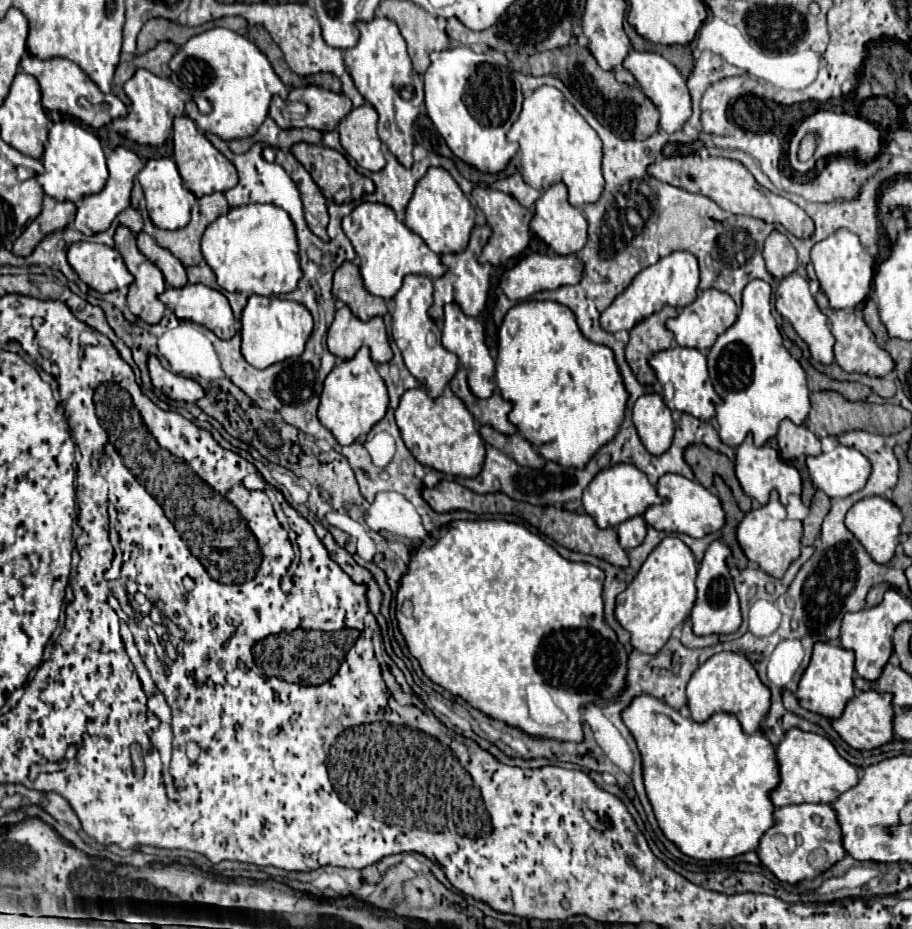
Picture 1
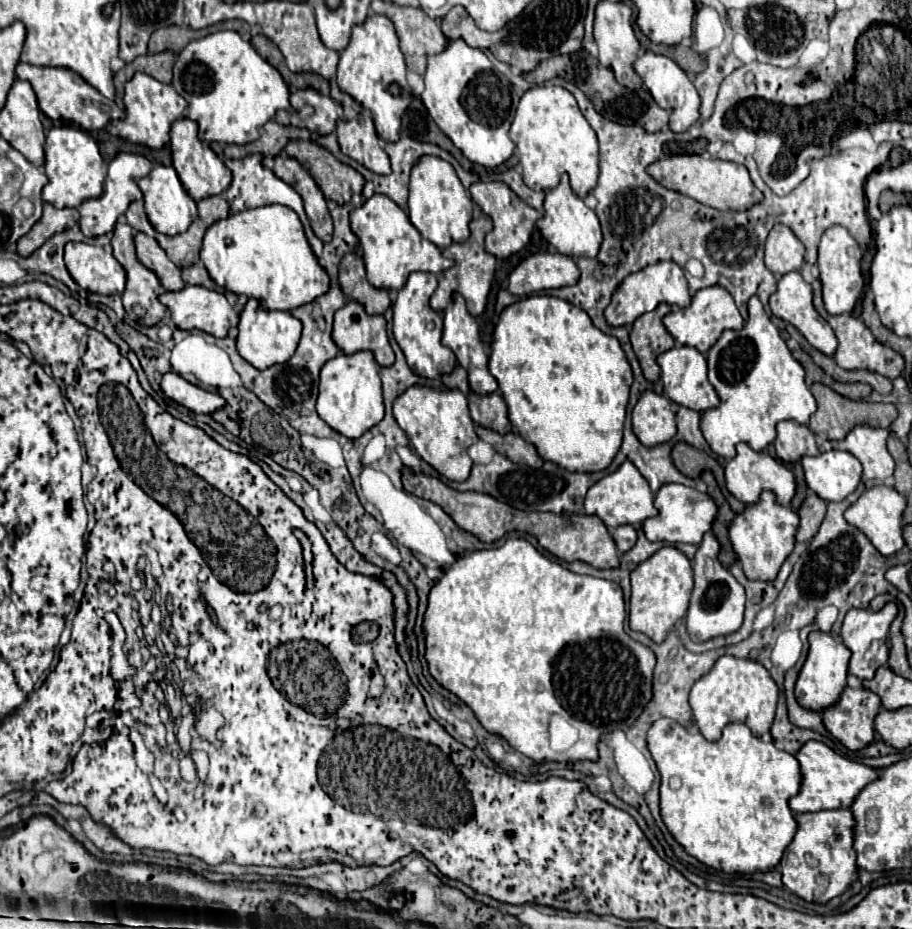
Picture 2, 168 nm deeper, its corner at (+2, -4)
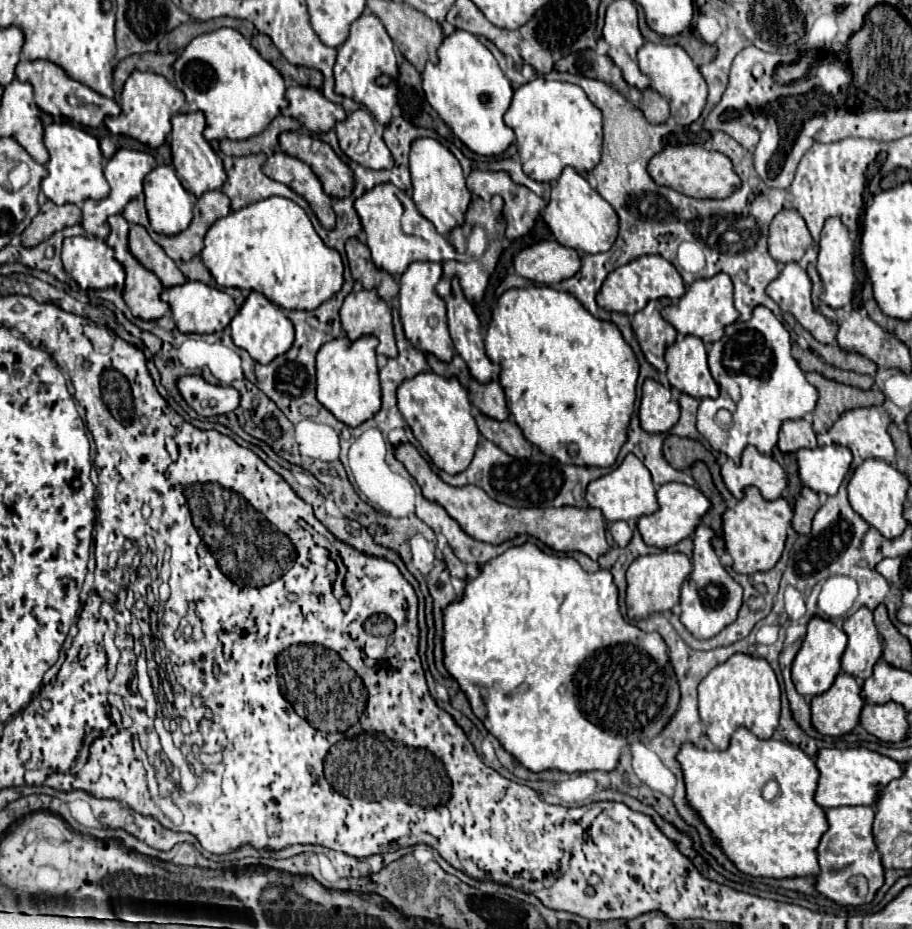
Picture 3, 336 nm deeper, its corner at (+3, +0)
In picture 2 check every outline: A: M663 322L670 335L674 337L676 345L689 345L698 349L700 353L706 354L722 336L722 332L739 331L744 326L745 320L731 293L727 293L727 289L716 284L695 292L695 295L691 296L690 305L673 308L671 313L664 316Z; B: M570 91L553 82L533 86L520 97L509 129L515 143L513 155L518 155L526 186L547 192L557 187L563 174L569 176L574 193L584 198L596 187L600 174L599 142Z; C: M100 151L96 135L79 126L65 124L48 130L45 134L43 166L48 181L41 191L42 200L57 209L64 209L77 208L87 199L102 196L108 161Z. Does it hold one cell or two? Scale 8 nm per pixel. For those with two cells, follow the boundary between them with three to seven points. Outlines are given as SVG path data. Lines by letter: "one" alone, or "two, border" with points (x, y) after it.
A: one
B: one
C: one

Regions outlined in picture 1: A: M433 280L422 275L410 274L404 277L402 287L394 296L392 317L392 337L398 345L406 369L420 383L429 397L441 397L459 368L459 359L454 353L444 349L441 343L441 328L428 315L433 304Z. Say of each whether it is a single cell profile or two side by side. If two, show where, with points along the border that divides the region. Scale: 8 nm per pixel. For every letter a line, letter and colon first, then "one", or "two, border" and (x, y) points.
A: one

